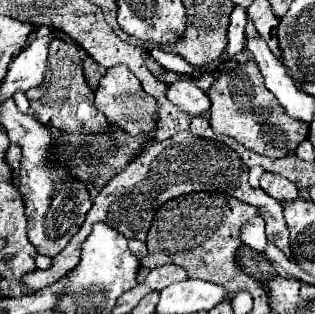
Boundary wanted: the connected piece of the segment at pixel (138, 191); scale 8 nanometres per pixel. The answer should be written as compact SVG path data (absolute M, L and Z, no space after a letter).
M181 131L165 141L155 141L151 147L147 147L147 151L139 159L135 159L135 163L131 163L131 167L127 167L127 171L119 173L115 179L111 179L107 187L101 189L101 193L95 197L93 207L85 217L85 223L71 237L71 243L59 255L53 257L51 267L45 271L35 269L21 277L27 295L35 295L43 291L45 287L61 279L67 271L71 271L69 267L75 267L79 259L79 243L83 243L83 239L89 235L91 223L103 221L109 227L115 227L127 239L147 241L147 231L151 227L157 209L179 195L187 195L195 191L229 193L247 205L255 205L267 223L267 237L287 255L287 259L293 259L289 249L289 231L283 219L283 205L277 199L269 197L263 189L253 189L247 181L247 175L249 175L249 167L241 161L241 157L233 149L229 149L227 145L215 139L203 139L193 135L191 131Z

